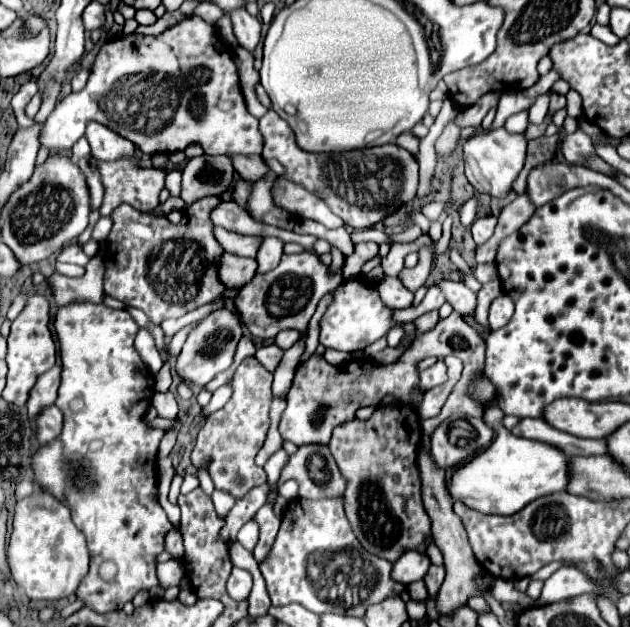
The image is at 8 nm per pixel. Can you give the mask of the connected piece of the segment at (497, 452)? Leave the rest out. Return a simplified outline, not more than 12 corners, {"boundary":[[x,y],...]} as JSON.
{"boundary":[[511,435],[457,467],[447,487],[475,511],[513,515],[565,491],[571,457]]}

